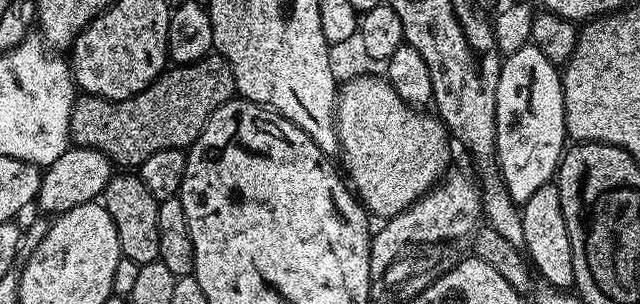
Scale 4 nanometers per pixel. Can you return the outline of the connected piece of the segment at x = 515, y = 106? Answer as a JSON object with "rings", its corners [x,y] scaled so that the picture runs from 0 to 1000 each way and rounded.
{"rings":[[[823,138],[817,158],[784,201],[781,257],[775,283],[775,428],[781,563],[791,582],[805,668],[820,668],[825,651],[831,651],[831,638],[838,638],[844,612],[858,602],[870,569],[888,474],[878,253],[869,214],[833,138]]]}

